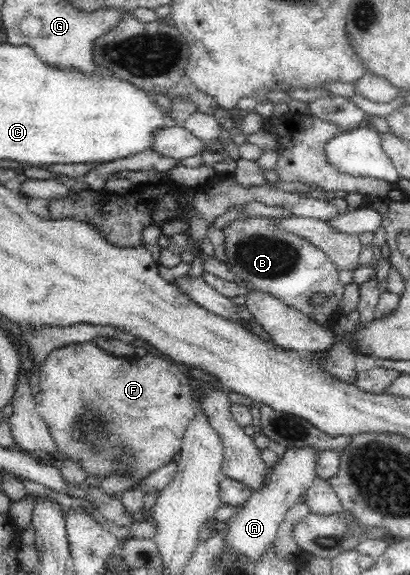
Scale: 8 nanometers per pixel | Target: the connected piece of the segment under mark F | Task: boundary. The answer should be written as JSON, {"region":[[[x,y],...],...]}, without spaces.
{"region":[[[94,340],[87,341],[84,344],[69,344],[63,348],[53,349],[46,357],[43,365],[40,365],[40,386],[39,392],[34,395],[36,410],[41,419],[47,424],[51,438],[55,442],[56,451],[63,460],[73,460],[81,465],[85,470],[86,477],[94,476],[99,479],[105,479],[109,476],[131,476],[135,481],[141,481],[156,469],[163,467],[169,462],[173,462],[175,455],[179,455],[182,447],[182,437],[190,422],[193,421],[195,414],[198,412],[198,406],[194,403],[190,381],[184,367],[177,367],[165,358],[160,358],[155,354],[145,354],[144,356],[129,355],[117,357],[111,355],[108,351],[101,349]]]}

